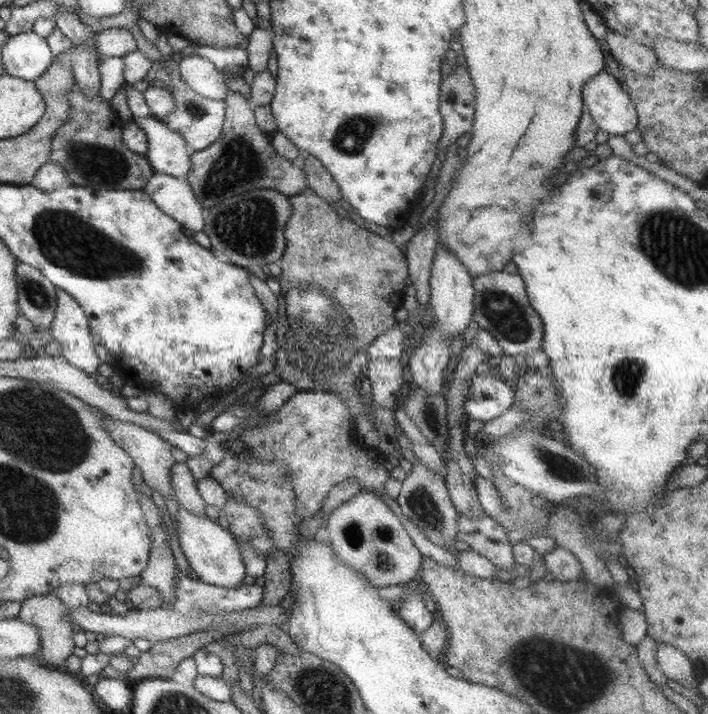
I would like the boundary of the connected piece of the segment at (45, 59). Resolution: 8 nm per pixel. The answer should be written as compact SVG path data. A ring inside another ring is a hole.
M33 30L26 31L24 34L9 35L1 53L5 74L29 82L36 82L38 78L41 78L55 57L47 39L40 38Z

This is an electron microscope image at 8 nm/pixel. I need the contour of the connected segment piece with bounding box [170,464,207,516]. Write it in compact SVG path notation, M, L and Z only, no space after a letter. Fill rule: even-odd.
M186 464L172 466L172 490L175 492L177 502L181 508L189 510L192 514L205 516L207 504L200 496L195 480Z

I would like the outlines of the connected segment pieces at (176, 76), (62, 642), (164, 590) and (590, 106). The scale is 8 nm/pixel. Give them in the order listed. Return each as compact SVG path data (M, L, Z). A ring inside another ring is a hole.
M172 64L172 71L168 76L163 77L164 80L170 82L169 91L175 98L175 109L169 112L169 116L163 118L162 122L166 123L173 131L181 134L184 140L195 151L204 150L210 146L222 132L225 121L225 102L222 100L214 100L212 98L204 98L200 94L196 94L180 77L178 64Z
M54 592L28 597L21 604L21 611L18 617L27 623L33 622L39 628L41 649L39 647L37 657L40 662L49 667L64 668L66 659L72 654L74 648L76 648L74 635L77 628L72 622L68 605L66 605Z
M139 494L139 503L144 511L146 524L149 526L149 538L153 540L150 548L148 566L141 572L143 584L158 589L162 593L163 606L173 606L175 594L173 584L178 567L169 545L170 538L160 525L158 508L151 501Z
M606 71L585 82L582 98L592 120L610 137L625 136L639 123L634 103L626 88Z

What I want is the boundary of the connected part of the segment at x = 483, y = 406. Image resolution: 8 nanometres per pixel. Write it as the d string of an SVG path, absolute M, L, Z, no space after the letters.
M478 371L468 381L466 420L491 422L513 406L513 385L497 371Z

